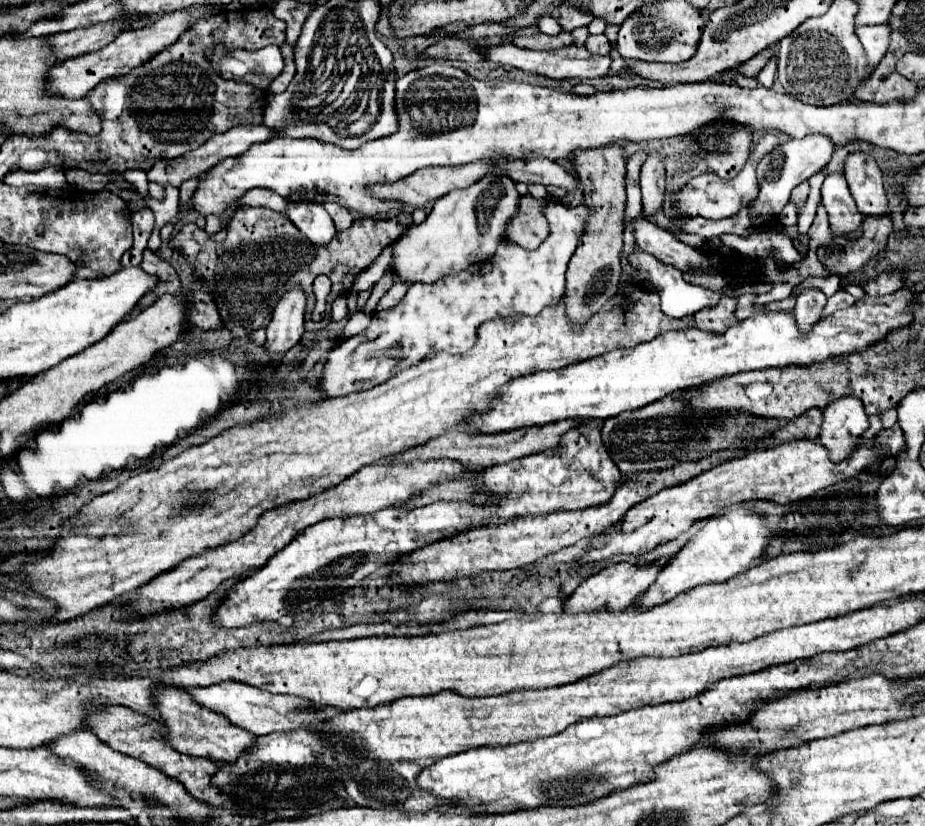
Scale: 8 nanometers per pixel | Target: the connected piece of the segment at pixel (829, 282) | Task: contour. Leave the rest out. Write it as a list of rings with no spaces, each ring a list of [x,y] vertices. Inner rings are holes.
[[[805,278],[799,286],[793,288],[793,296],[799,296],[807,288],[815,288],[821,290],[827,298],[831,298],[839,290],[839,282],[841,282],[839,278]]]

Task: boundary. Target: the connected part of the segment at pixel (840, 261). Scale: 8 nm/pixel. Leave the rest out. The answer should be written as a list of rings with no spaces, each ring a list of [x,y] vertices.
[[[865,218],[863,236],[843,244],[837,254],[829,254],[823,262],[823,268],[829,276],[845,276],[851,272],[859,272],[875,254],[885,248],[891,232],[891,218]]]

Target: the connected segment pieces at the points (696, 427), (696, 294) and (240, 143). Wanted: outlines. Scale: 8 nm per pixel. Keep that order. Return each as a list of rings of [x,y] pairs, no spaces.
[[[671,394],[641,410],[623,412],[615,418],[605,420],[603,446],[619,470],[625,476],[631,476],[647,470],[665,470],[687,460],[707,458],[711,452],[747,446],[747,438],[763,438],[763,434],[771,434],[775,426],[781,426],[781,422],[755,418],[755,414],[745,414],[741,410],[695,410],[683,394]]]
[[[637,248],[627,256],[627,260],[629,260],[631,268],[637,272],[635,278],[643,278],[643,282],[647,282],[647,286],[651,286],[651,290],[659,292],[661,310],[663,310],[663,314],[667,314],[669,318],[691,318],[695,312],[703,310],[705,306],[717,306],[717,304],[719,304],[719,298],[723,298],[723,292],[713,292],[713,290],[707,290],[707,288],[703,288],[703,286],[687,284],[687,282],[681,278],[681,272],[679,272],[677,268],[659,262],[655,256],[643,254],[643,252],[637,250]]]
[[[235,126],[225,134],[215,134],[209,142],[205,142],[203,146],[199,146],[197,150],[191,150],[191,154],[183,154],[175,160],[163,160],[163,162],[155,162],[155,166],[147,172],[149,182],[157,182],[161,186],[175,186],[179,188],[185,180],[197,178],[199,174],[211,170],[215,164],[219,164],[221,160],[229,158],[229,156],[239,156],[243,154],[251,144],[257,142],[267,142],[269,138],[273,138],[273,130],[269,130],[267,126]]]

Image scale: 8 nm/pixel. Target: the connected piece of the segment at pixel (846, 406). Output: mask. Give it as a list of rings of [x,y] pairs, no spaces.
[[[839,398],[823,410],[819,442],[827,446],[833,462],[841,462],[841,458],[847,458],[847,454],[859,446],[859,438],[867,428],[869,418],[859,398]]]

